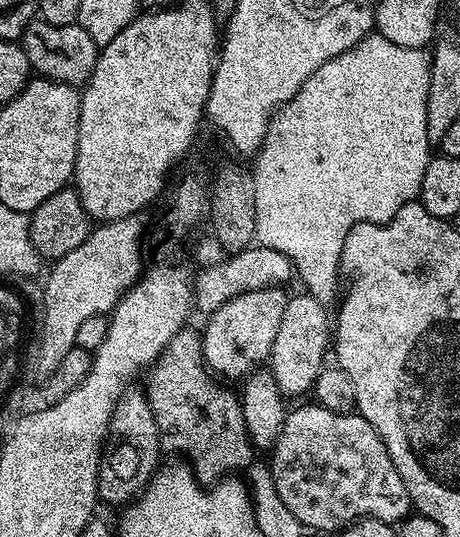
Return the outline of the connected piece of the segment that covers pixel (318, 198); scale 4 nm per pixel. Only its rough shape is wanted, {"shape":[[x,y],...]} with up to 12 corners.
{"shape":[[378,32],[268,125],[256,241],[325,307],[419,198],[427,48]]}

